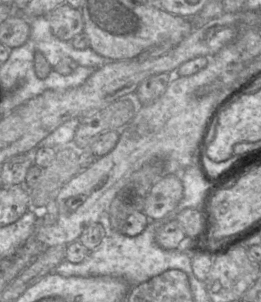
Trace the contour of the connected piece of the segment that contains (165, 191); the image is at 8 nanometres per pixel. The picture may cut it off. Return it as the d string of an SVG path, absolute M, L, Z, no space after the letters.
M174 174L160 177L146 196L142 212L149 220L168 219L183 197L183 185Z

